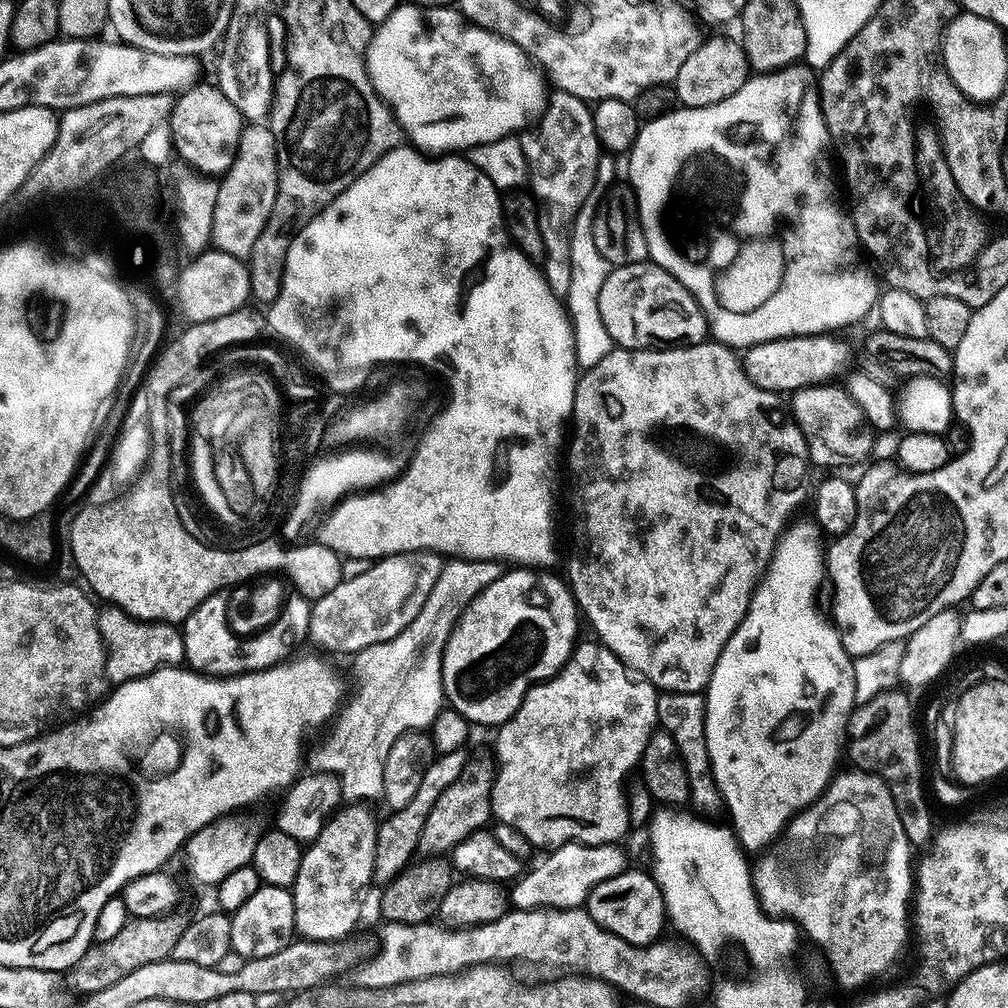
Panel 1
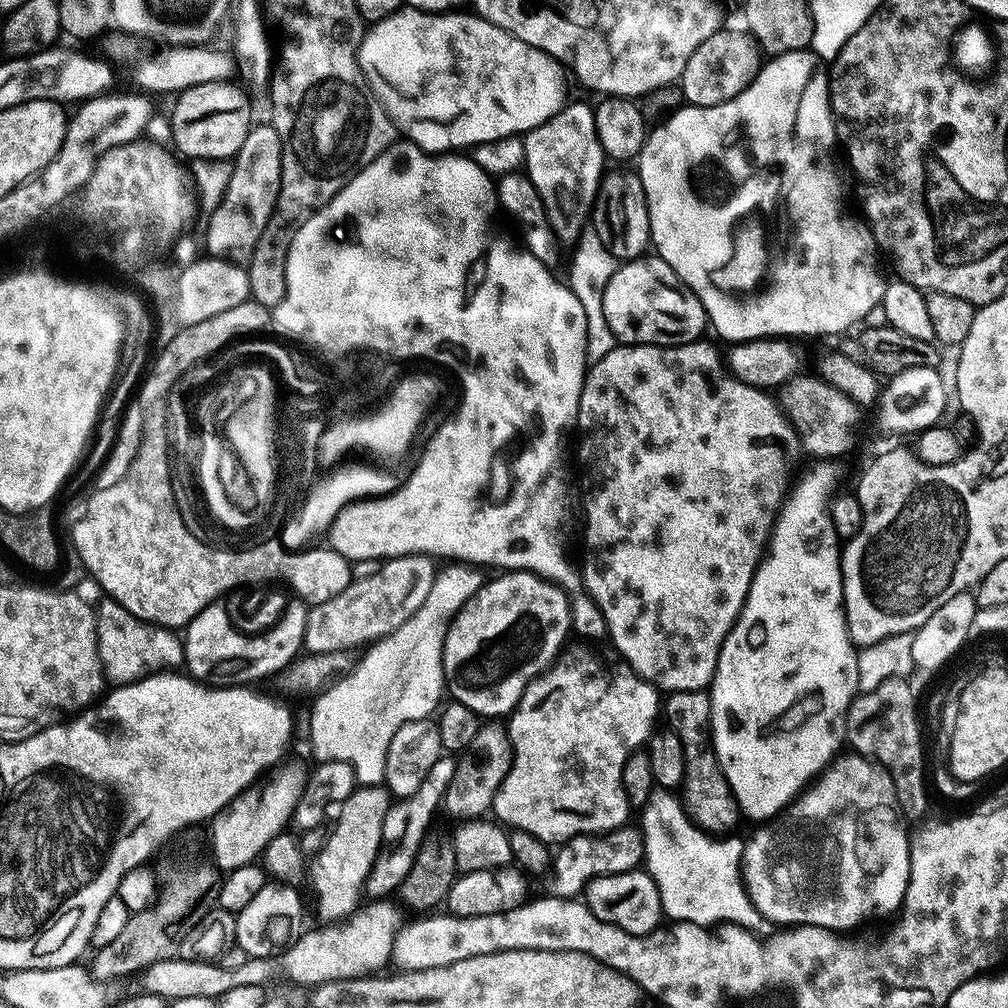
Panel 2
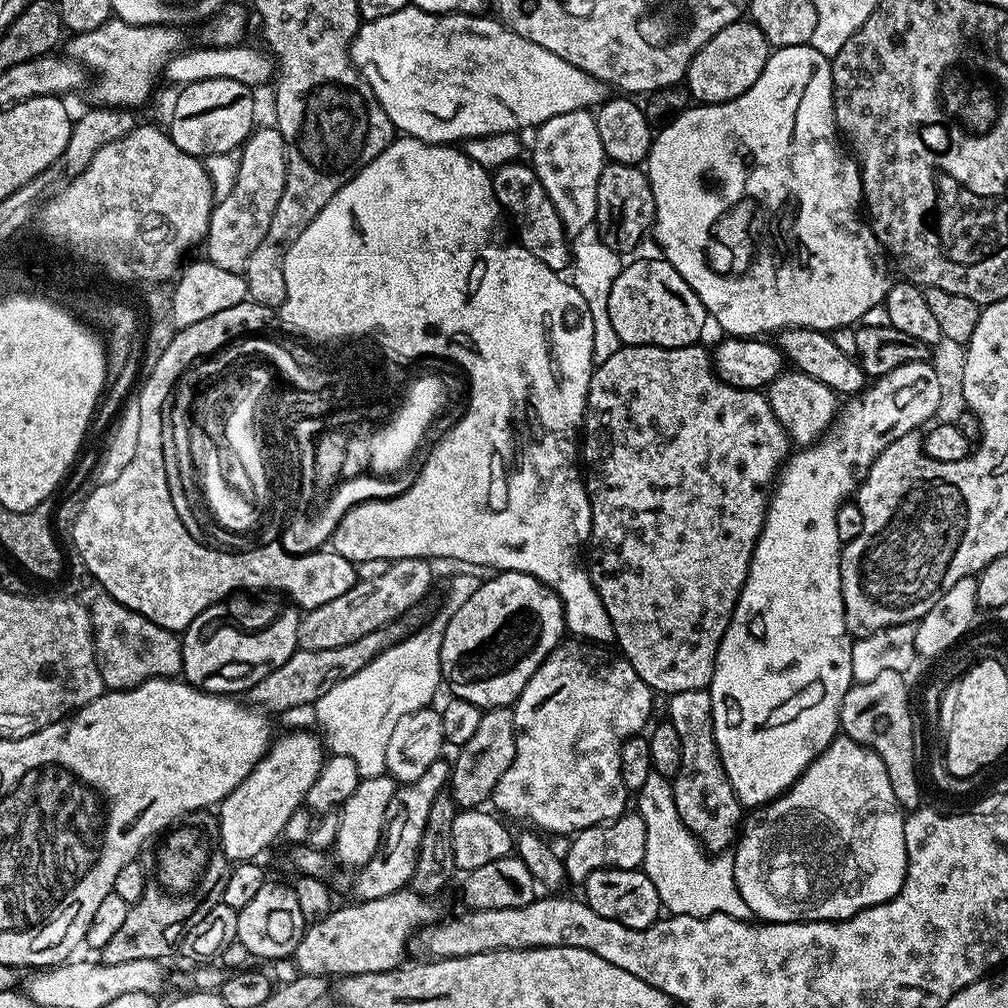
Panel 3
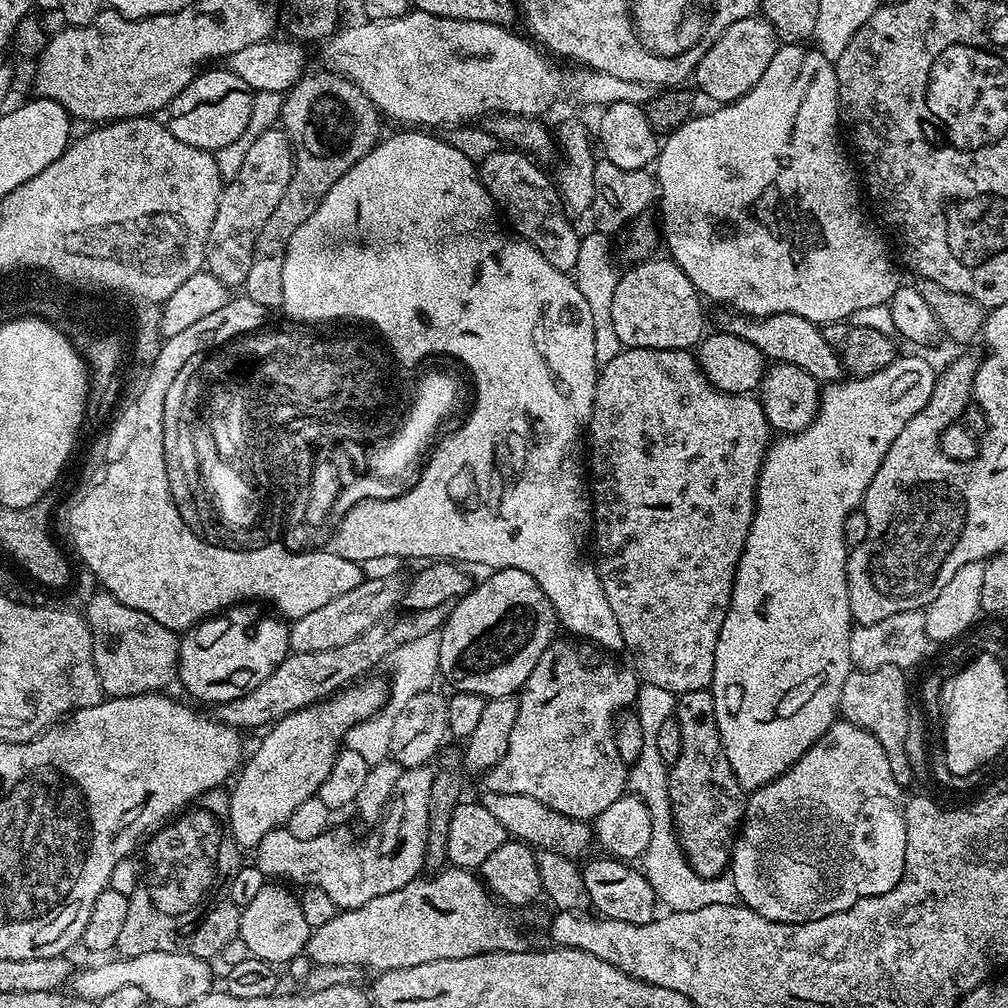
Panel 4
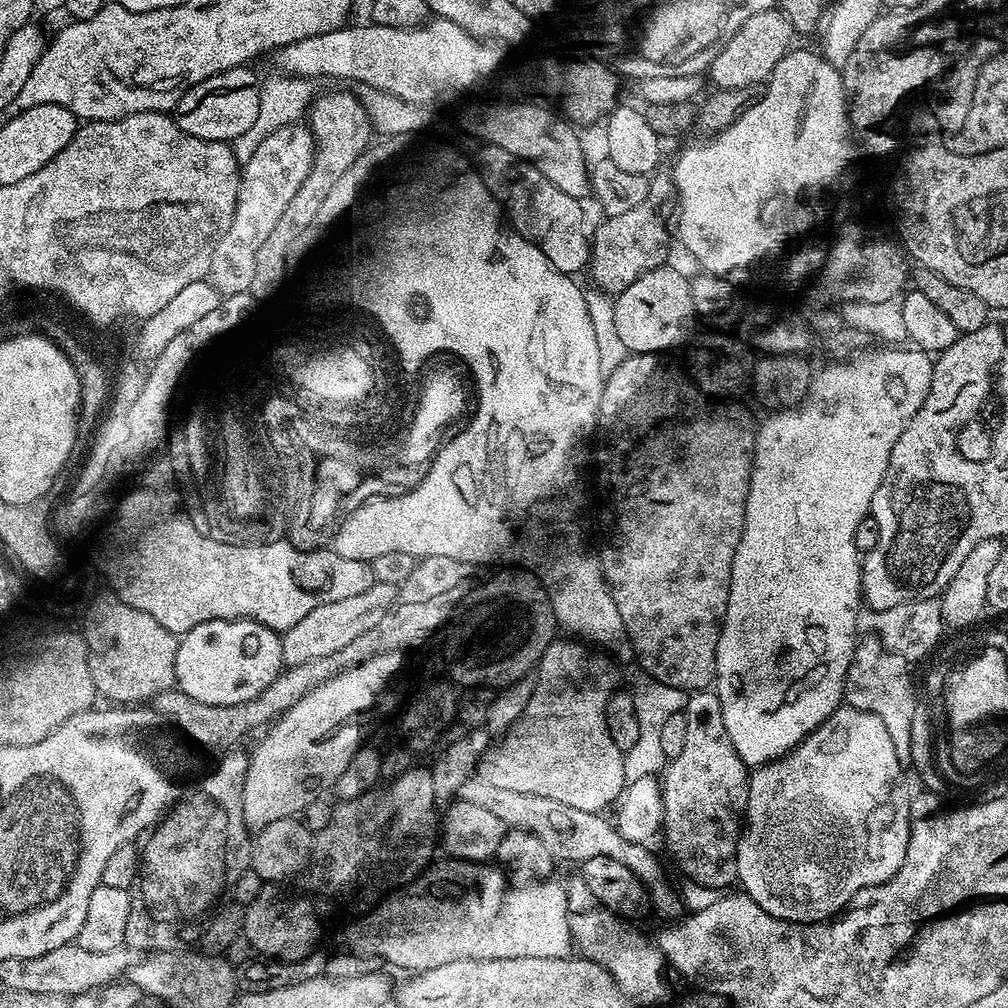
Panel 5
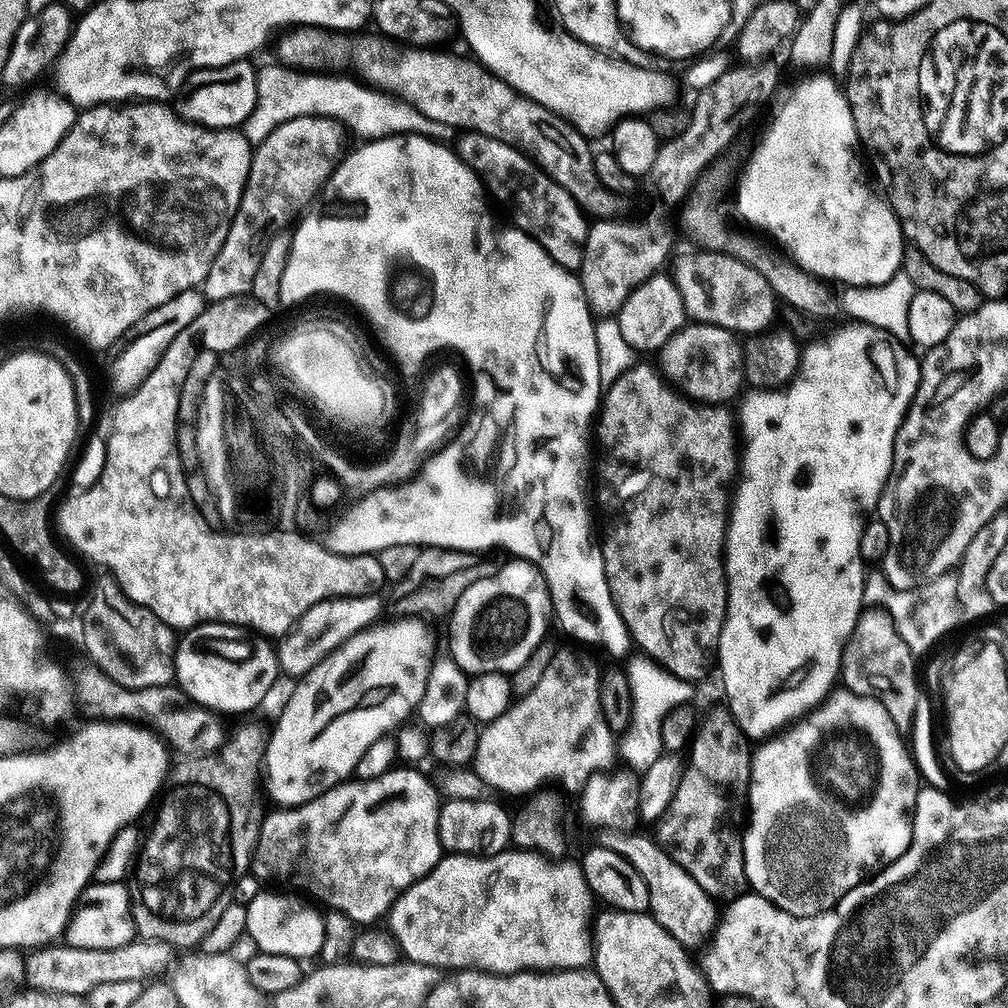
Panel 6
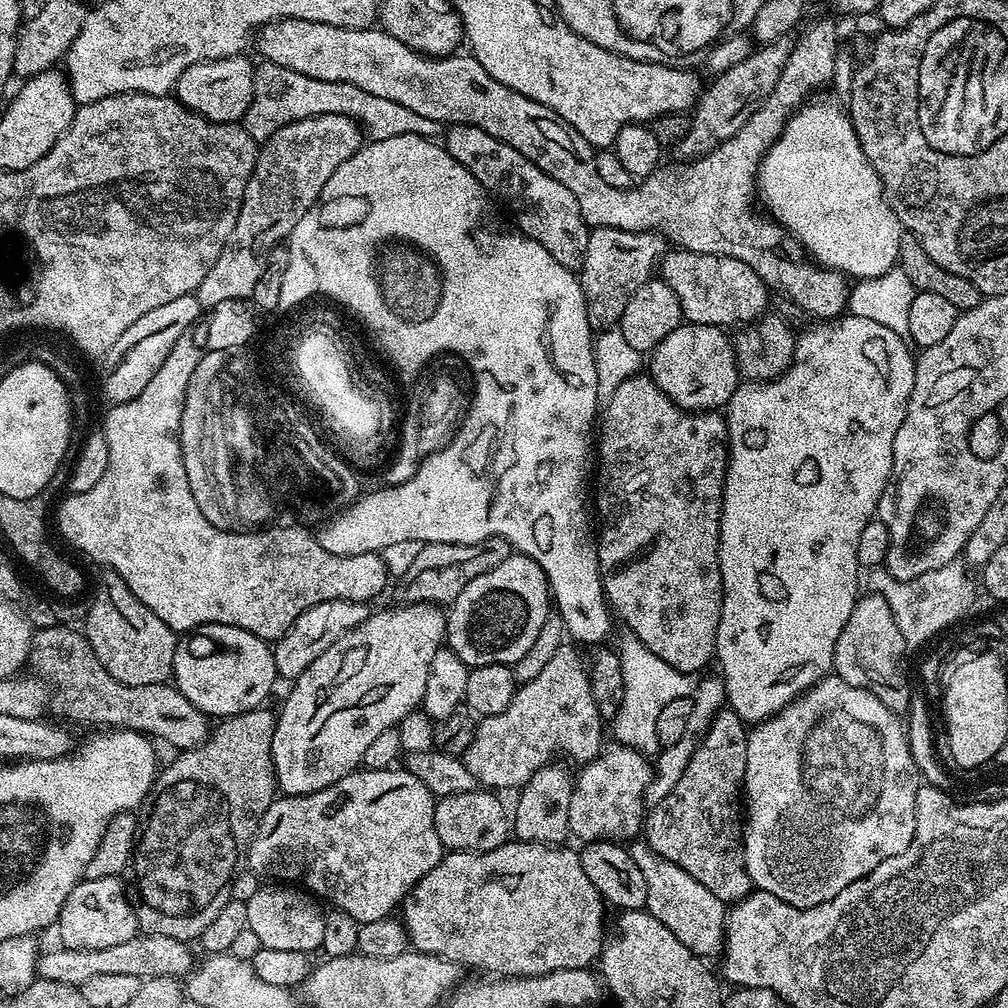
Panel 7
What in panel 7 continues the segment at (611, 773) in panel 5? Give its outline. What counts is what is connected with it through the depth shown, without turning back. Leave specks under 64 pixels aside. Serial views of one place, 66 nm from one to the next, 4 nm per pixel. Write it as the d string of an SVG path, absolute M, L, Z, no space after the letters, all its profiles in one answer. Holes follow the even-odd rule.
M565 646L550 658L550 663L541 672L530 678L530 682L520 684L514 698L506 710L497 716L485 716L477 723L474 742L463 754L464 765L470 774L474 774L477 785L488 790L500 788L519 789L534 775L543 764L553 759L552 752L559 748L568 748L572 756L581 756L581 761L592 760L602 750L600 744L600 727L602 721L598 714L598 706L594 706L594 698L590 694L590 682L585 661L571 646Z

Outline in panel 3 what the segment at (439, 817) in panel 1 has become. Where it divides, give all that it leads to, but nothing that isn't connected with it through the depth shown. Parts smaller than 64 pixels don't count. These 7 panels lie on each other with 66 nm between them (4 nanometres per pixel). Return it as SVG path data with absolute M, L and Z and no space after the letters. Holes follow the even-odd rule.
M490 708L480 713L478 730L470 737L470 742L459 745L456 761L450 764L450 791L452 799L461 809L476 810L489 799L498 786L498 778L506 774L516 753L516 723L512 708Z

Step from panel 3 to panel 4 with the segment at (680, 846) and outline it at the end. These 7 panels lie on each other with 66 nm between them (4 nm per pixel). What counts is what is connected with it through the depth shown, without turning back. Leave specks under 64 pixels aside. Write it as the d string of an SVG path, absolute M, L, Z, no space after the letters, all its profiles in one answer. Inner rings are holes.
M641 683L634 711L638 722L642 722L644 745L642 754L638 754L638 762L634 762L626 772L626 788L646 802L650 810L650 846L646 846L642 857L642 871L654 890L657 901L665 909L674 912L689 912L711 904L727 904L733 899L734 889L728 878L707 880L692 869L680 841L676 838L676 826L672 823L672 803L670 802L670 786L668 785L669 765L665 764L662 754L658 754L656 735L658 730L673 719L676 711L677 693L662 690L662 686Z

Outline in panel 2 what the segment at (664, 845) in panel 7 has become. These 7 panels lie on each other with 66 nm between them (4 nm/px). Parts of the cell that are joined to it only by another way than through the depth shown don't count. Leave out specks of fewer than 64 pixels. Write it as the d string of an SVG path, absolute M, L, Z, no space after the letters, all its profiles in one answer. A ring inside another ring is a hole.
M682 690L667 693L662 704L662 716L668 719L667 727L678 734L684 747L684 782L682 807L689 820L709 834L728 834L733 831L736 819L742 813L736 806L732 791L724 781L716 751L712 749L712 697L704 690Z

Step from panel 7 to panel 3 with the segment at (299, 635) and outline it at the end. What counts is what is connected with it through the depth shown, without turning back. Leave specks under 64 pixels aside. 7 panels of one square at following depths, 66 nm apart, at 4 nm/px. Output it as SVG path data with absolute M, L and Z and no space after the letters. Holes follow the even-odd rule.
M427 559L418 560L394 560L391 561L386 574L379 575L373 581L357 579L356 585L346 594L334 598L334 602L326 602L326 606L307 609L300 617L300 648L306 650L330 650L334 646L346 646L366 634L370 634L379 628L385 628L387 624L399 621L403 612L408 612L428 592L432 584L432 568Z

